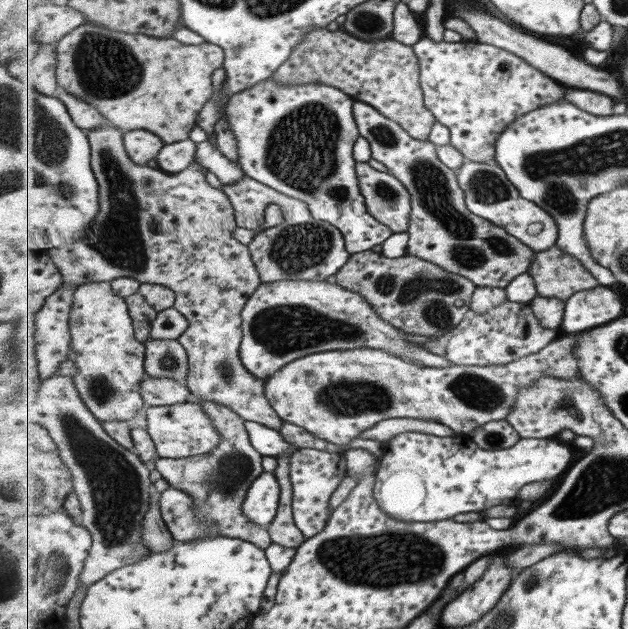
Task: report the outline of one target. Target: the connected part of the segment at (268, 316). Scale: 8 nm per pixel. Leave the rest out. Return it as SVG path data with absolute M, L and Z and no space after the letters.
M333 279L263 282L260 289L249 298L242 318L244 337L239 348L241 361L249 373L266 381L292 361L303 357L363 347L381 349L426 367L445 368L454 365L446 356L433 355L421 344L407 343L401 330L385 321L360 293L341 287Z

